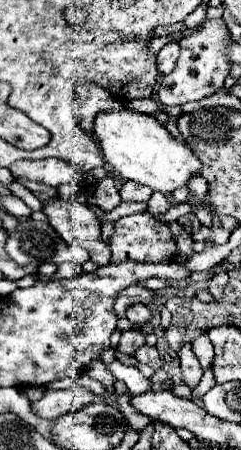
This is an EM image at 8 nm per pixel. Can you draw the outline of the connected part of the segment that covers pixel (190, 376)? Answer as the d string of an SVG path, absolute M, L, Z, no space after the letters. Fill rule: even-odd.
M186 343L180 351L178 351L178 357L180 357L180 367L182 367L182 379L188 387L196 387L200 383L200 377L202 377L202 367L196 359L196 355L192 353L192 345Z

